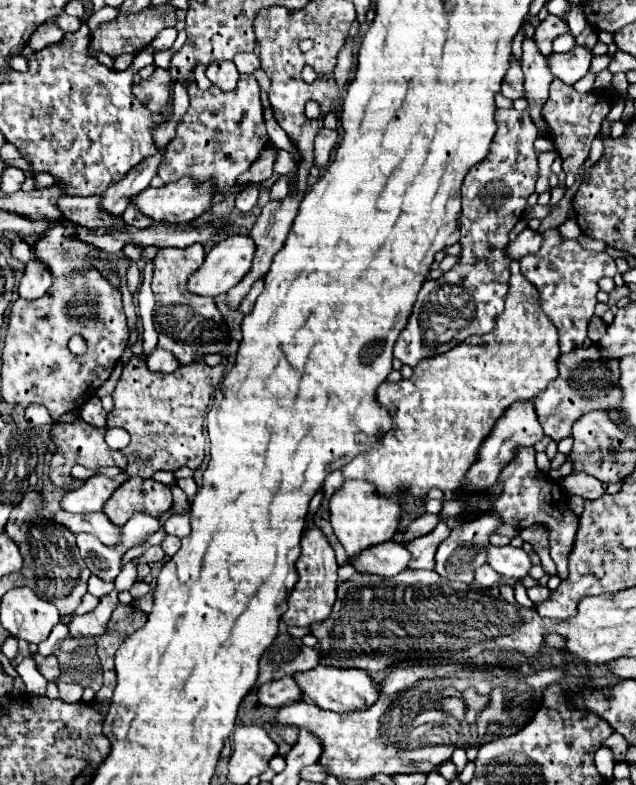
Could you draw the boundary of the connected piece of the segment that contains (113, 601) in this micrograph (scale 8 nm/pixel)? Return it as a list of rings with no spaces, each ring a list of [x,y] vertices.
[[[113,589],[109,595],[99,599],[99,605],[93,611],[75,617],[69,623],[69,635],[71,637],[87,637],[87,635],[97,637],[97,635],[105,633],[109,617],[111,617],[113,609],[117,607],[117,595],[119,595],[119,591]]]

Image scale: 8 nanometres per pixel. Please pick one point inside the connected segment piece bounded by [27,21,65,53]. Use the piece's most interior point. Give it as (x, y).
(46, 34)

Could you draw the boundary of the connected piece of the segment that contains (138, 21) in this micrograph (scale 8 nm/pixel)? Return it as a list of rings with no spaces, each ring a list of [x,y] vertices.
[[[159,5],[159,7],[149,7],[143,13],[137,15],[129,15],[129,17],[117,17],[107,25],[101,25],[93,35],[91,35],[91,55],[95,53],[107,53],[109,57],[119,57],[123,53],[135,53],[137,49],[143,49],[145,45],[149,45],[157,33],[165,27],[175,27],[177,19],[175,19],[175,7],[171,5]]]

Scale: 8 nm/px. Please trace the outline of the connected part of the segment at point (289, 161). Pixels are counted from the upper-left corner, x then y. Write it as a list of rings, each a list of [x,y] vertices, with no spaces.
[[[279,151],[277,153],[277,159],[275,159],[275,167],[273,167],[277,173],[281,175],[289,175],[289,173],[295,173],[297,167],[293,163],[293,157],[287,153],[287,151]]]

